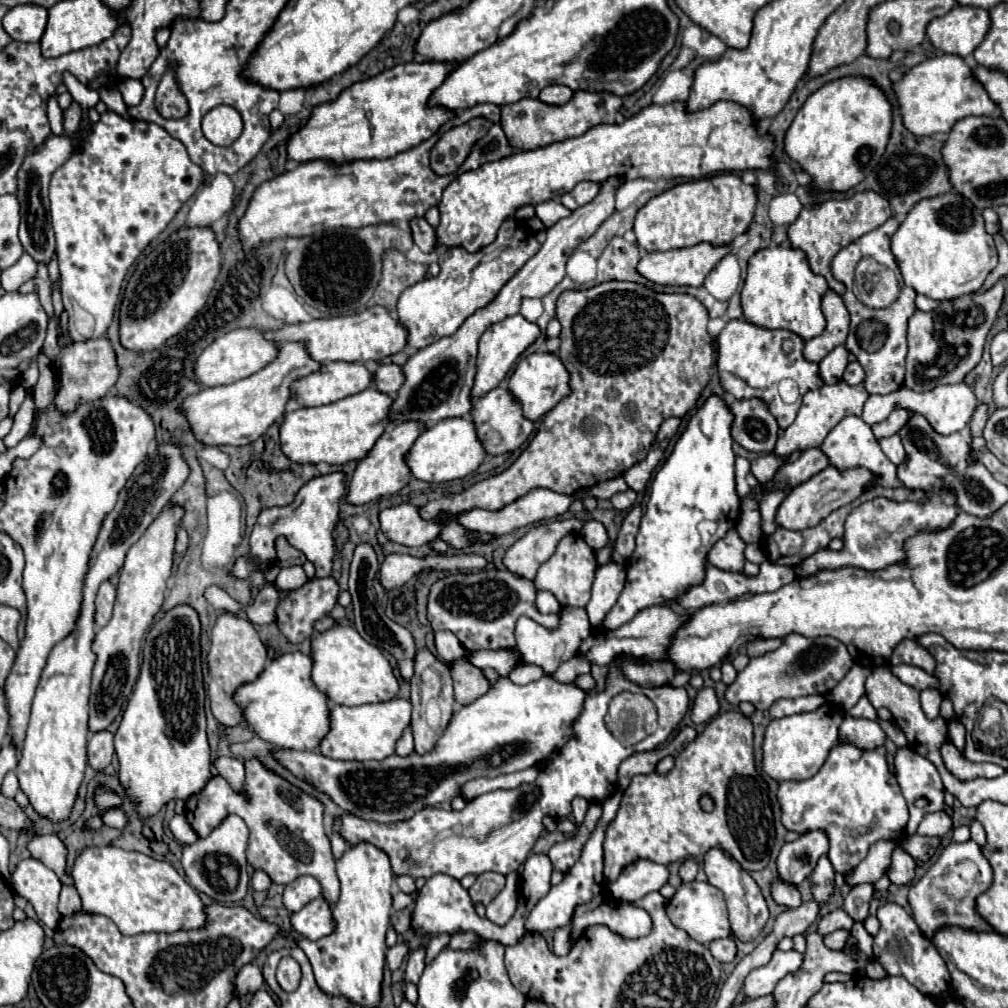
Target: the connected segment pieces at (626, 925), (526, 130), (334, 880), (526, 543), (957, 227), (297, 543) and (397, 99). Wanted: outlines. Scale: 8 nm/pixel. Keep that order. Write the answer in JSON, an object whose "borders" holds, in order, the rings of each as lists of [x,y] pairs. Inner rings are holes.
{"borders":[[[[595,894],[591,902],[579,904],[571,918],[571,936],[581,936],[589,926],[609,926],[623,938],[641,938],[651,930],[651,918],[643,908],[619,902],[605,894]]],[[[575,92],[571,100],[563,106],[549,106],[537,98],[523,98],[515,104],[507,104],[501,108],[501,124],[515,148],[521,150],[535,150],[559,140],[567,140],[573,136],[585,134],[589,128],[597,124],[613,124],[615,114],[621,108],[621,96],[611,92]]],[[[249,758],[245,760],[245,784],[241,792],[233,790],[223,776],[213,776],[197,794],[197,802],[193,794],[185,804],[185,818],[199,836],[207,836],[227,814],[241,816],[251,832],[247,860],[253,868],[267,872],[275,884],[289,884],[309,874],[323,886],[323,898],[331,902],[331,906],[337,902],[339,878],[323,826],[323,804],[317,798],[271,772],[257,758]]],[[[555,520],[543,526],[529,530],[521,540],[517,540],[505,554],[505,566],[523,578],[533,580],[539,566],[551,558],[559,540],[569,532],[581,530],[581,522],[571,520]]],[[[957,192],[919,200],[893,234],[891,252],[905,284],[933,300],[977,292],[987,274],[997,266],[997,248],[993,236],[985,230],[983,216]],[[967,210],[969,218],[965,216]]],[[[333,472],[327,476],[317,476],[315,480],[309,480],[299,494],[295,496],[295,502],[287,508],[267,508],[259,514],[257,524],[249,536],[249,554],[239,556],[231,566],[231,576],[245,580],[249,574],[261,568],[269,568],[277,562],[275,552],[275,540],[279,536],[285,536],[291,546],[301,550],[309,562],[313,562],[317,570],[317,578],[331,576],[333,572],[333,558],[335,558],[335,528],[339,520],[339,502],[345,494],[343,486],[343,474]]],[[[407,62],[347,88],[335,102],[313,108],[307,126],[291,136],[287,154],[295,162],[325,158],[351,162],[363,158],[391,158],[431,138],[455,116],[443,106],[429,106],[431,92],[459,68],[459,62]]]]}

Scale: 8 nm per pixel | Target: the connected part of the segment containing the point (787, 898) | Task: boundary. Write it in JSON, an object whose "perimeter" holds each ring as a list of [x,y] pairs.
{"perimeter":[[[777,879],[771,885],[771,894],[777,904],[787,906],[787,908],[797,908],[801,906],[801,896],[796,886],[787,884]]]}

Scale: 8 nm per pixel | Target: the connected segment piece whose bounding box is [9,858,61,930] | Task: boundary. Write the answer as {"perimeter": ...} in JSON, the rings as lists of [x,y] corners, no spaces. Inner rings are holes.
{"perimeter":[[[35,858],[21,860],[9,876],[11,888],[33,904],[39,920],[51,930],[57,930],[61,914],[57,912],[61,880],[57,874]]]}

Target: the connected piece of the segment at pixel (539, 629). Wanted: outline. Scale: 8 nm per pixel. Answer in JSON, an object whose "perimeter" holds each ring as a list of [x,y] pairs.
{"perimeter":[[[563,608],[561,610],[561,622],[559,628],[543,628],[541,624],[535,624],[531,618],[521,616],[515,630],[515,652],[519,652],[521,664],[535,664],[539,666],[547,676],[551,676],[563,662],[571,660],[579,652],[579,644],[591,634],[591,624],[587,620],[585,608]]]}

